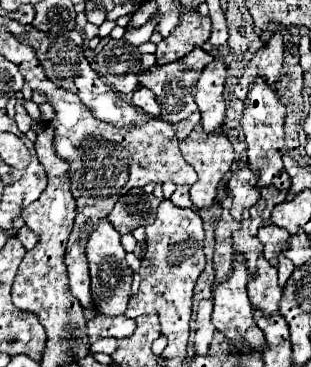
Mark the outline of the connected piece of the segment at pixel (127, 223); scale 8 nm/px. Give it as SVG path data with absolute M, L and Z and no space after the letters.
M142 187L128 191L116 203L116 207L106 217L118 233L132 233L140 225L150 225L156 219L156 209L160 201L146 193Z

